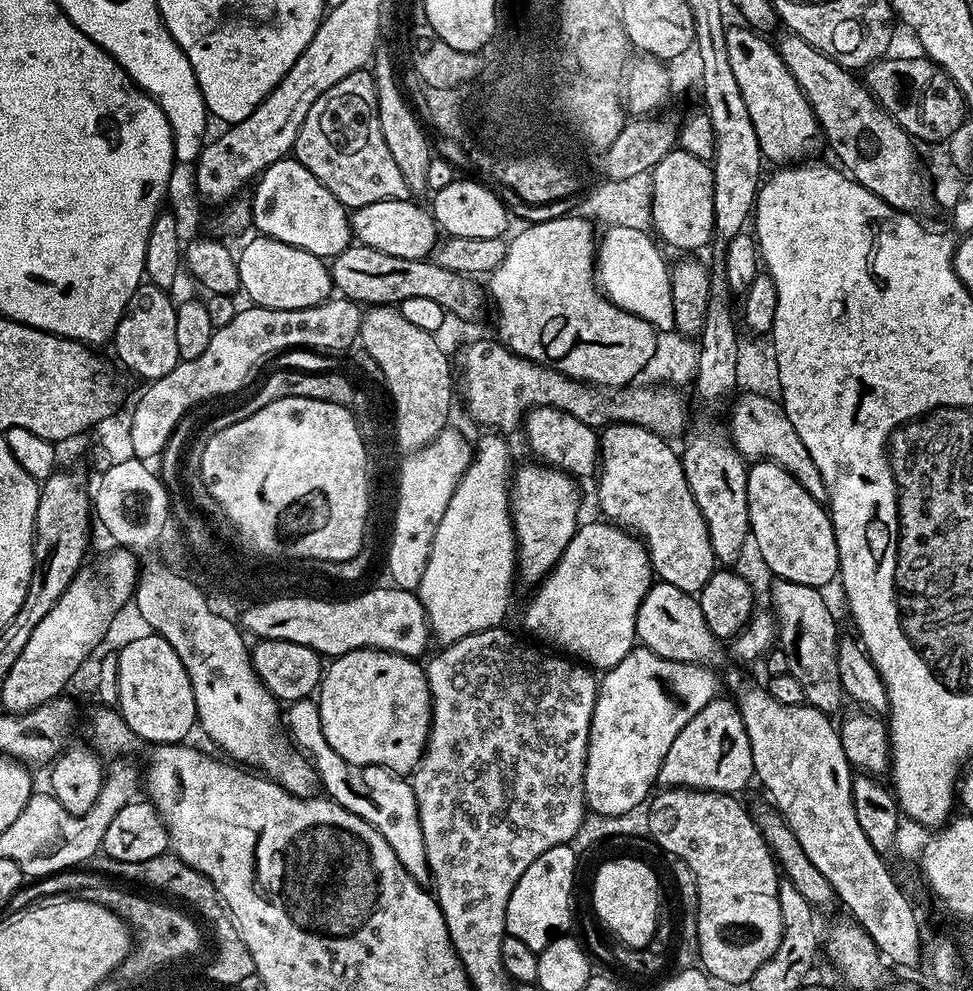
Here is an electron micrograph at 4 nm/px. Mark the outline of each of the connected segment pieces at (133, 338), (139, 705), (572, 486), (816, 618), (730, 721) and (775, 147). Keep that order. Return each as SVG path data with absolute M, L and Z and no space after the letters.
M141 283L116 327L114 345L116 344L117 358L134 375L141 376L144 382L151 382L170 374L170 370L174 370L174 366L181 361L175 330L177 305L168 296L171 295L154 283Z
M155 634L136 636L121 652L118 652L118 711L129 730L141 741L149 740L149 745L178 744L189 739L188 731L197 727L196 703L194 690L190 686L190 678L186 674L186 666L182 666L182 658L166 642L166 638Z
M531 462L532 464L524 464L515 469L510 481L510 507L512 510L512 529L516 535L516 570L518 573L518 580L529 586L535 586L548 575L549 572L555 568L560 556L566 550L566 546L570 546L570 538L574 538L578 525L581 523L582 517L580 517L580 492L576 489L577 481L573 477L569 476L567 472L563 472L561 468L551 467L543 462Z
M773 579L772 584L772 605L770 611L776 622L779 647L784 649L788 672L798 678L802 685L802 694L805 701L811 704L820 712L833 714L840 708L840 703L845 703L846 697L842 690L842 682L838 678L838 631L836 632L836 620L832 617L832 608L824 601L825 593L819 588L802 586L798 582L789 580Z
M717 698L709 702L706 706L702 706L702 710L698 710L698 714L694 714L694 718L690 718L690 722L686 722L686 726L682 726L682 730L678 730L678 738L674 738L674 742L670 746L670 754L666 754L666 758L662 758L662 770L660 771L659 783L663 785L664 788L698 788L701 792L740 794L740 791L742 791L748 783L753 783L753 780L754 773L752 771L750 738L746 734L746 726L742 722L742 714L731 699L723 700L723 698Z
M729 27L724 34L726 54L730 58L730 70L734 70L734 78L738 82L738 90L742 90L742 102L746 102L746 110L750 110L750 122L754 122L754 134L758 134L758 146L761 157L765 161L773 160L776 166L792 166L804 162L819 144L822 144L820 123L816 120L814 110L802 94L798 82L794 82L794 74L786 68L780 57L780 51L775 43L772 44L763 35L757 34L751 27Z

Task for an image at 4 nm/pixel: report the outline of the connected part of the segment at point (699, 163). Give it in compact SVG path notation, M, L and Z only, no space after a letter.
M673 147L671 152L666 153L662 162L658 162L652 168L652 217L651 227L656 228L655 235L661 241L665 240L672 248L681 248L682 253L692 254L695 248L707 249L714 239L716 231L716 219L714 218L714 178L712 166L707 160L694 158L682 147Z

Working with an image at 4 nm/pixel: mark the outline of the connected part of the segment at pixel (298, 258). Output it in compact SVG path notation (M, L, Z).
M272 236L253 238L249 245L239 249L236 265L243 295L248 295L258 308L298 310L322 304L333 295L332 273L321 257L310 254L298 246L278 242Z

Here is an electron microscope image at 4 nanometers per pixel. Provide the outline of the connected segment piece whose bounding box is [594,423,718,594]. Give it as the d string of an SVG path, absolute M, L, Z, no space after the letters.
M637 424L607 425L599 433L600 463L595 477L596 500L600 503L600 512L605 521L616 525L633 536L643 540L644 549L652 563L653 573L663 583L678 586L678 590L698 594L706 582L710 582L712 573L717 571L718 561L711 548L710 534L701 510L694 500L690 486L683 472L681 453L671 448L669 441Z

